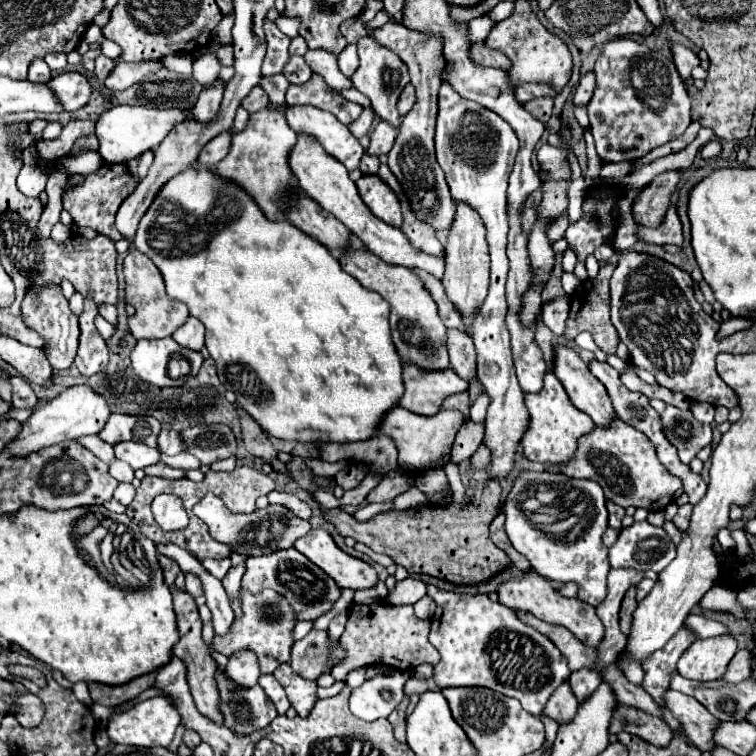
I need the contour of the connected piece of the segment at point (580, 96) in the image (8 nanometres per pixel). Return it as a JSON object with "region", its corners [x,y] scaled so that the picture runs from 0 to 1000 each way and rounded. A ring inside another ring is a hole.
{"region":[[[778,94],[767,102],[767,110],[765,110],[762,123],[759,123],[759,136],[775,139],[783,128],[783,120],[786,120],[786,94]]]}

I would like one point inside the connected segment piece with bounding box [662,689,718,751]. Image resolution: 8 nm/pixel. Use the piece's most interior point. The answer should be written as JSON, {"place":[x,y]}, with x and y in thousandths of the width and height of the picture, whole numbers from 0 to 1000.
{"place":[922,958]}

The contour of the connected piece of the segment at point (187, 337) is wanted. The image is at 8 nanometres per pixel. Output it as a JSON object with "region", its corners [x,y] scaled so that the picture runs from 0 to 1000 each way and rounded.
{"region":[[[249,419],[249,425],[230,438],[230,451],[246,462],[265,464],[270,459],[270,430],[259,419]]]}

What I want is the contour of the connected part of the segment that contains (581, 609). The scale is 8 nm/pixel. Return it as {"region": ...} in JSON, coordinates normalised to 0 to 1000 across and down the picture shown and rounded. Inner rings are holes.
{"region":[[[704,753],[698,755],[688,755],[685,761],[675,763],[672,769],[661,771],[659,776],[659,792],[664,800],[675,803],[675,806],[690,806],[690,808],[701,808],[704,813],[709,813],[712,819],[722,821],[722,824],[735,824],[735,827],[746,827],[751,835],[757,835],[770,851],[788,856],[791,845],[796,845],[796,821],[791,819],[788,808],[783,800],[775,800],[772,795],[767,795],[765,790],[746,790],[741,787],[728,766],[722,766],[714,758],[706,758]]]}

